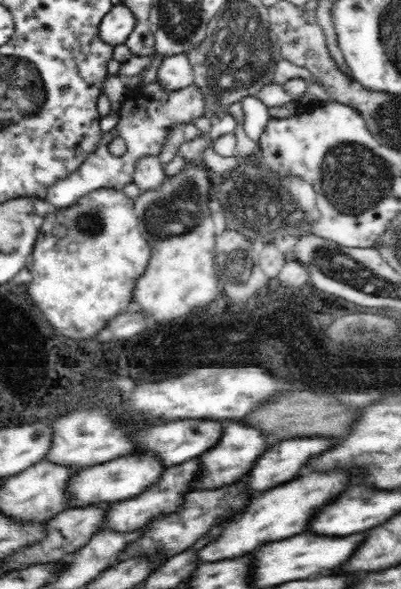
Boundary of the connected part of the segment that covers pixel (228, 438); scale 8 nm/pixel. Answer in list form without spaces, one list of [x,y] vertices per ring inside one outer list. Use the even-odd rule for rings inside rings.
[[[233,419],[232,422],[227,422],[223,427],[224,434],[219,444],[213,450],[199,456],[203,470],[201,470],[201,478],[197,480],[195,488],[221,488],[225,484],[233,484],[233,482],[243,480],[245,476],[249,476],[253,472],[255,464],[259,462],[259,456],[263,456],[273,446],[271,442],[263,440],[261,430],[249,426],[249,423]]]

